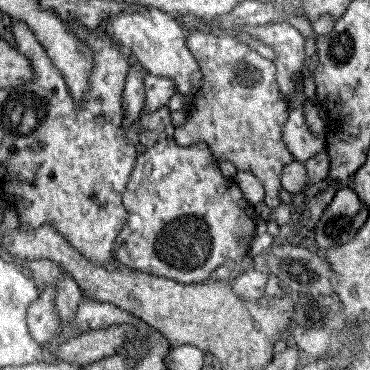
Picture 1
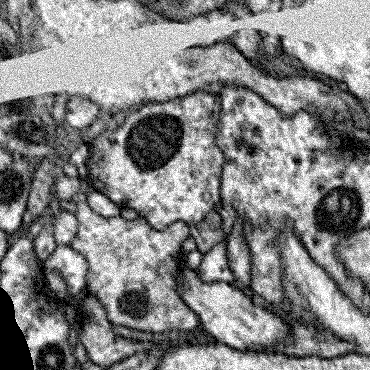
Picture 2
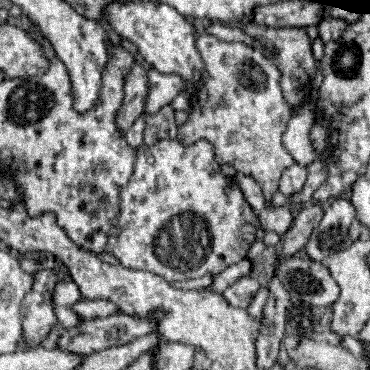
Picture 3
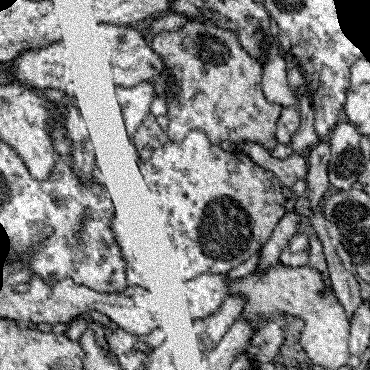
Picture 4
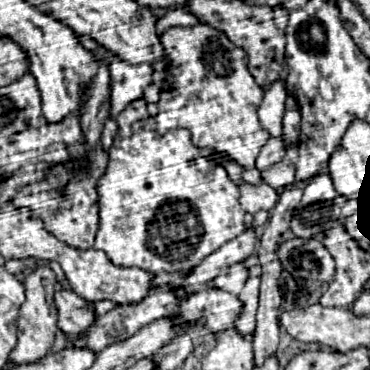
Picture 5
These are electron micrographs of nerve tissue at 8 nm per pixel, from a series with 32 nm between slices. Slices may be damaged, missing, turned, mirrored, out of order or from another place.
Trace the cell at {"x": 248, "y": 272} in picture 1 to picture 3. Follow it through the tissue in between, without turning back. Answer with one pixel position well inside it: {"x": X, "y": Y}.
{"x": 241, "y": 294}

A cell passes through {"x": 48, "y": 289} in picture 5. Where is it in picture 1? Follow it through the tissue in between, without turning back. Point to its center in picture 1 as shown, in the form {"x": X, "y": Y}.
{"x": 43, "y": 323}

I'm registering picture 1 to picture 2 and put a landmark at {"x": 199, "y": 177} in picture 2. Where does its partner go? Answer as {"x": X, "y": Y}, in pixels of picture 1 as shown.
{"x": 150, "y": 187}

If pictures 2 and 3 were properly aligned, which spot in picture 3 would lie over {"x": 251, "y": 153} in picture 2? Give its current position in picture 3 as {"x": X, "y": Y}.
{"x": 94, "y": 187}

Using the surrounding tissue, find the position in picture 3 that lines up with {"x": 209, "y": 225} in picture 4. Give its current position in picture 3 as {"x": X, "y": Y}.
{"x": 172, "y": 230}

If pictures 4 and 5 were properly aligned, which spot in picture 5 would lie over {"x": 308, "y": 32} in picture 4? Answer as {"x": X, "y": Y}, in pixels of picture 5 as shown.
{"x": 319, "y": 76}

